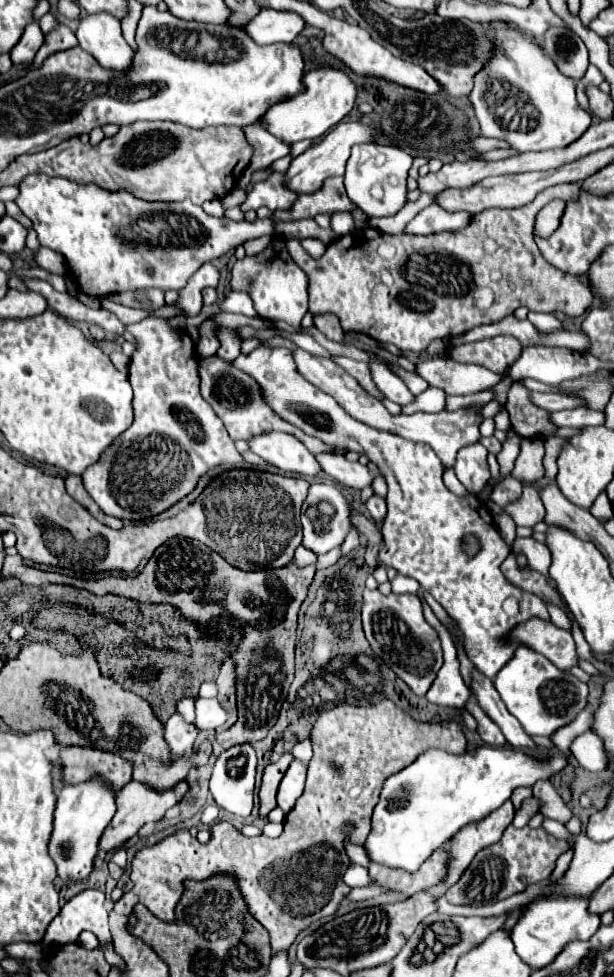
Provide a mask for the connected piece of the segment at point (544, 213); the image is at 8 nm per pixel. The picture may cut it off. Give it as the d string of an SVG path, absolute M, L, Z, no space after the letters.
M551 200L537 216L537 222L535 222L535 234L539 234L541 238L549 236L555 232L555 228L559 226L559 220L563 216L563 210L565 210L565 202L563 200Z

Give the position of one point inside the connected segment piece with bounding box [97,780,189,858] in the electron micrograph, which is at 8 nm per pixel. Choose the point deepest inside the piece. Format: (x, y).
(136, 804)

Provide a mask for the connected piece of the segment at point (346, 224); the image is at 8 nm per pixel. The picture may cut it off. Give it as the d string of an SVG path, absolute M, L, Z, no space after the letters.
M339 212L339 214L331 214L331 228L337 236L349 234L355 230L355 220L349 212Z

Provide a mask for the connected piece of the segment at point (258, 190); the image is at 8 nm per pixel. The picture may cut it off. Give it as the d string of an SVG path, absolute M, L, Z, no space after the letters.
M271 172L267 180L257 182L251 188L247 200L241 204L241 210L247 212L247 210L257 210L261 206L267 206L271 212L289 210L295 200L297 192L289 192L289 188L285 188L285 174Z

